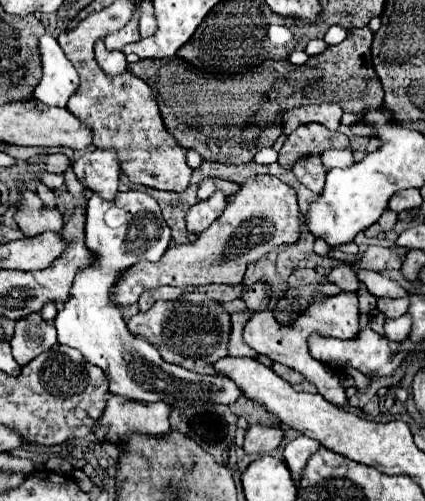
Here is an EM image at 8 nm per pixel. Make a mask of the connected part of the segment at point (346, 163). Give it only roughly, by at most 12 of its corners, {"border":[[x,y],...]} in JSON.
{"border":[[327,149],[321,153],[325,169],[349,167],[355,149]]}

